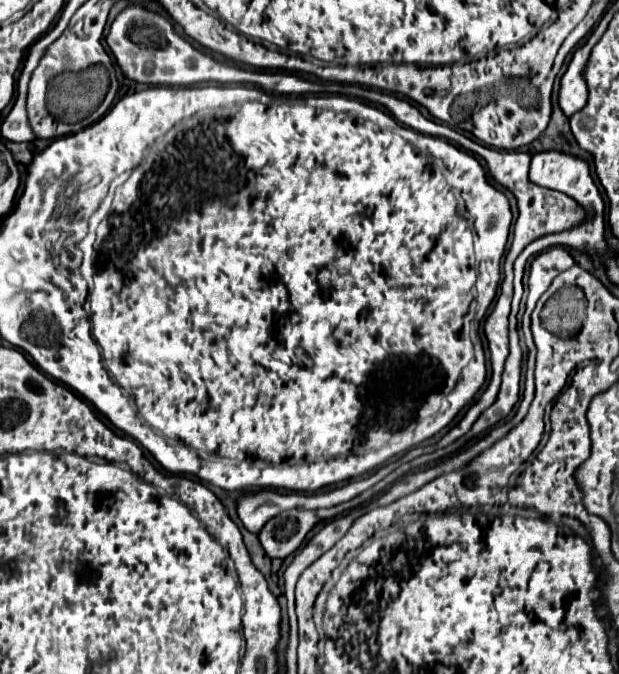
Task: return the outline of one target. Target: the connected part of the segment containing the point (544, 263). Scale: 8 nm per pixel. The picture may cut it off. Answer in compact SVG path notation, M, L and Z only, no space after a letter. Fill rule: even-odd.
M556 246L540 252L532 266L530 266L530 278L528 278L528 300L526 300L526 312L522 320L530 320L530 314L538 302L538 298L546 292L554 276L564 272L574 264L574 258L570 256L568 250Z

